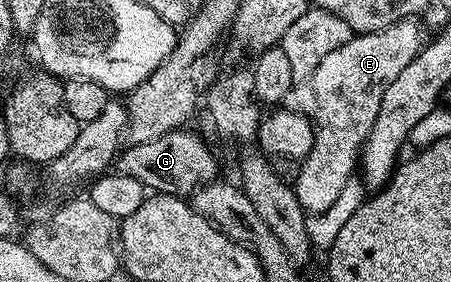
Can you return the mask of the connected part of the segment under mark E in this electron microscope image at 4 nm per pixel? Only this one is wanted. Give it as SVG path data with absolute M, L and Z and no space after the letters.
M407 17L381 31L353 35L349 43L337 47L337 51L329 51L329 55L317 63L313 75L292 85L286 108L304 113L315 127L315 142L306 162L307 185L311 189L295 189L304 213L314 215L329 211L337 195L345 191L369 131L373 131L373 123L377 123L377 111L381 111L389 83L393 83L422 51L429 40L426 32L422 21Z

